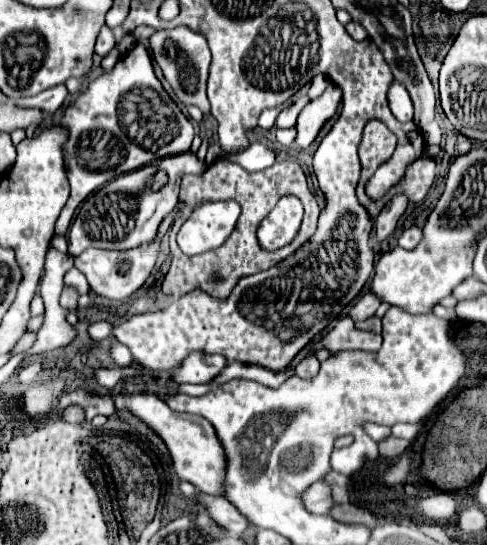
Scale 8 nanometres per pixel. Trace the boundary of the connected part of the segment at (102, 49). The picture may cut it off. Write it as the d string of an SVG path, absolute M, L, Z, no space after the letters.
M103 26L99 32L99 38L97 38L97 44L95 44L95 54L99 54L103 58L115 46L115 42L117 42L115 34L107 26Z

